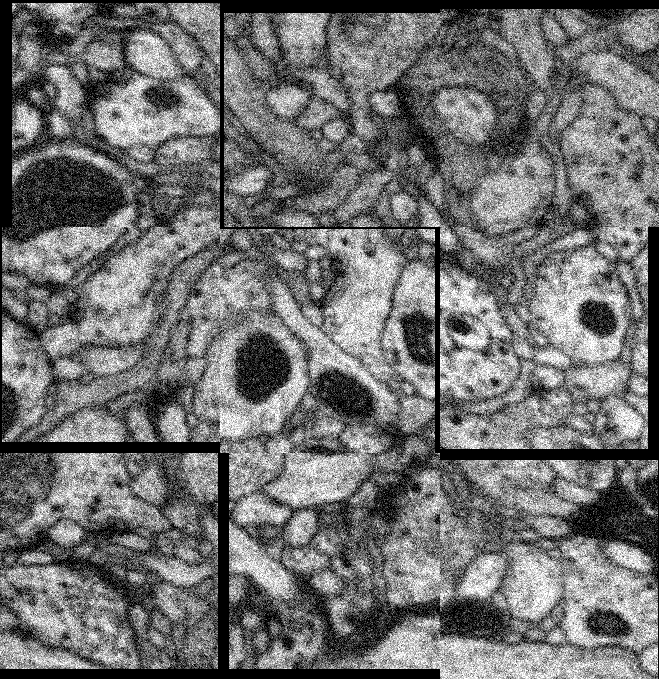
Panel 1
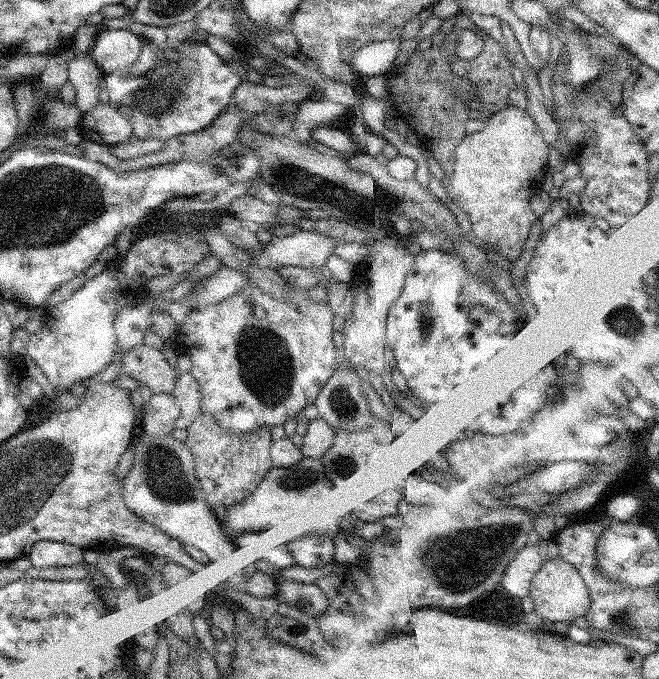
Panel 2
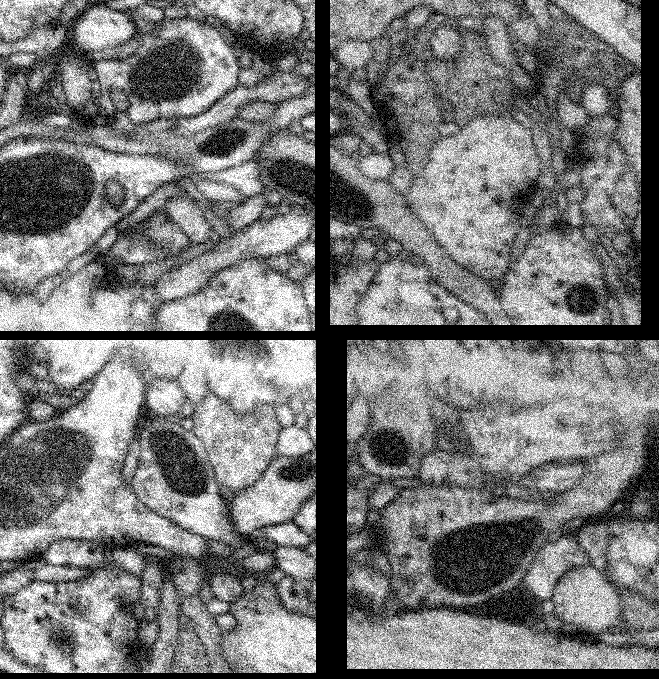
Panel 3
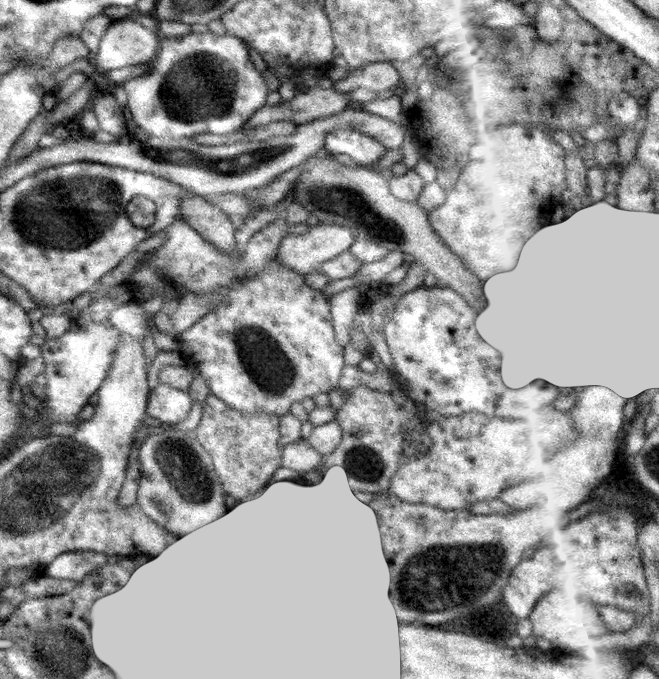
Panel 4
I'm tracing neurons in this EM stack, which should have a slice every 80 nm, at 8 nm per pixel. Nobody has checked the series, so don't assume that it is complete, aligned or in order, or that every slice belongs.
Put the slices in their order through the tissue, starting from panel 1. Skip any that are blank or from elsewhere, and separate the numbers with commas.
1, 2, 3, 4

